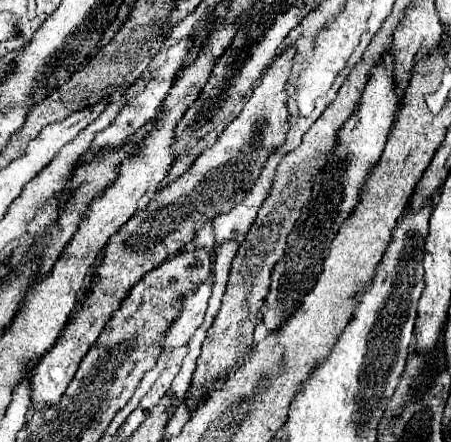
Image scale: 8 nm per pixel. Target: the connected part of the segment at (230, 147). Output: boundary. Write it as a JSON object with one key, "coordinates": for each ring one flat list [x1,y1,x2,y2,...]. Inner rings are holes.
{"coordinates":[[288,45,264,71,260,85,254,87,240,115,218,135,216,143,206,149,182,177,164,185,146,209,136,211,130,221,110,237,96,267,100,277,98,285,92,289,92,295,84,307,72,313,50,353,46,353,30,371,30,407,34,411,52,407,60,401,70,379,74,379,78,363,98,339,102,327,106,327,110,321,110,315,118,311,122,299,126,299,130,293,130,287,134,287,134,283,138,283,148,271,162,265,170,255,176,255,186,243,190,243,206,219,210,221,216,215,228,213,234,205,244,201,246,193,260,177,268,157,286,143,286,133,290,129,286,83,290,79,294,55,294,45]]}

